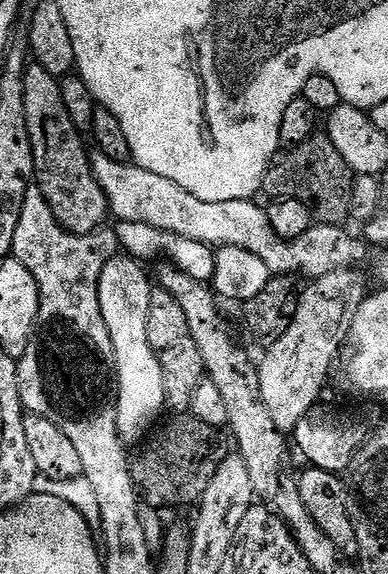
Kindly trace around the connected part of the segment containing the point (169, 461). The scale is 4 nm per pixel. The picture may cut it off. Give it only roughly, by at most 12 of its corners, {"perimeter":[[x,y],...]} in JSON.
{"perimeter":[[158,425],[131,462],[149,506],[197,504],[221,466],[218,431]]}

